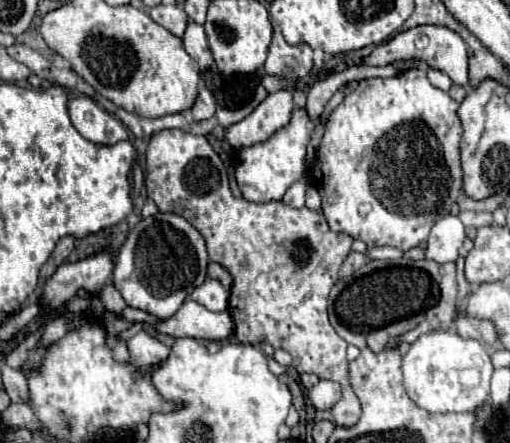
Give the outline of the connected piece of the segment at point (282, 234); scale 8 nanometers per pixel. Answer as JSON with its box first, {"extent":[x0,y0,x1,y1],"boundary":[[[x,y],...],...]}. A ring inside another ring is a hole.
{"extent":[145,130,361,426],"boundary":[[[161,130],[151,136],[147,146],[147,172],[145,186],[149,198],[157,204],[159,212],[183,216],[195,230],[201,232],[207,244],[209,258],[223,264],[231,276],[229,314],[235,324],[235,338],[243,344],[267,342],[273,348],[283,348],[293,356],[293,366],[299,374],[309,372],[319,378],[335,380],[343,388],[341,400],[331,408],[337,426],[353,426],[361,416],[361,404],[349,382],[349,362],[345,356],[347,342],[333,330],[327,318],[327,296],[339,278],[339,268],[351,250],[351,236],[333,232],[321,212],[309,208],[293,208],[285,202],[255,204],[231,194],[223,160],[213,150],[205,136],[195,136],[185,130]],[[297,242],[307,242],[307,256],[297,256]]]}

